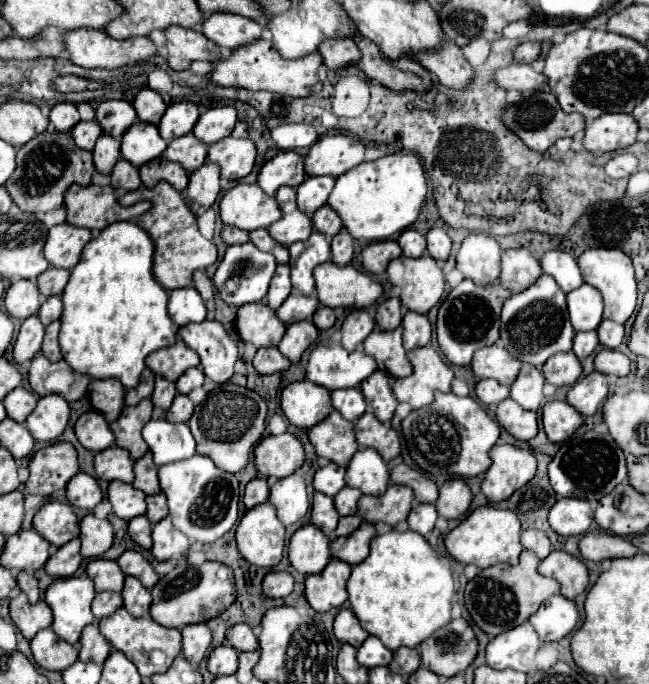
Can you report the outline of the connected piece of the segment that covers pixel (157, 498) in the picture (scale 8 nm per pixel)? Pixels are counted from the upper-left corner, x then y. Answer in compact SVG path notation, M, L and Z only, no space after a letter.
M154 494L154 496L146 496L146 504L148 504L148 510L146 510L146 516L152 524L160 522L166 514L168 514L168 504L166 504L166 496L164 494Z

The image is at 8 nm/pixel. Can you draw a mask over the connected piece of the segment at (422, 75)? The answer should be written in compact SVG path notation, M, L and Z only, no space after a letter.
M356 36L354 40L362 52L360 60L356 62L356 68L364 72L366 78L394 90L406 88L406 90L422 92L432 88L428 70L422 64L418 64L414 58L400 56L396 60L390 60L388 56L382 56L382 50L374 42L362 36Z

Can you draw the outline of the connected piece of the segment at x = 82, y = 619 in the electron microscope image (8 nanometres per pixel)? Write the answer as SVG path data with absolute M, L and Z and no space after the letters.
M88 576L58 578L46 590L46 604L54 612L52 630L70 644L80 640L82 628L92 624L96 618L90 604L96 596L94 584Z

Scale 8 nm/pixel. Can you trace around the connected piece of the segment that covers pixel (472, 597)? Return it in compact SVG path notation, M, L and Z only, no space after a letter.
M524 550L516 566L494 564L490 568L484 568L474 580L466 584L466 608L480 630L484 630L492 638L508 632L510 628L524 624L540 608L542 602L560 592L560 584L554 578L544 578L542 574L538 574L538 564L540 558L534 556L534 552Z

